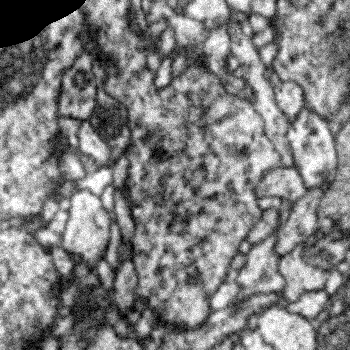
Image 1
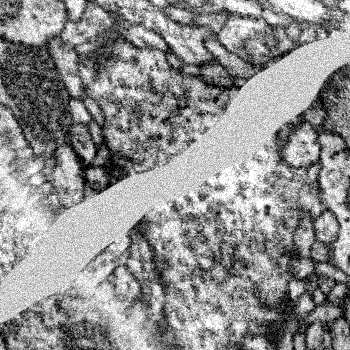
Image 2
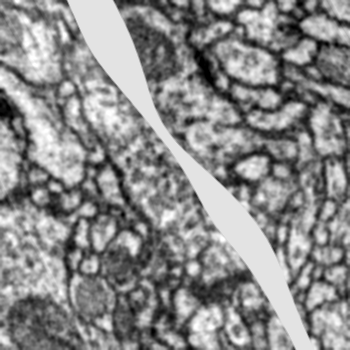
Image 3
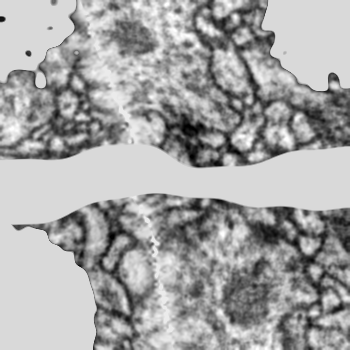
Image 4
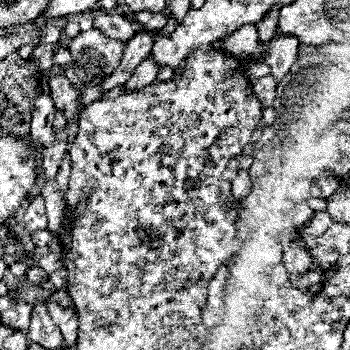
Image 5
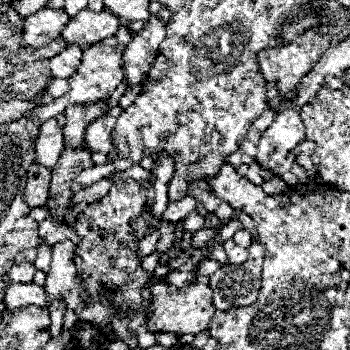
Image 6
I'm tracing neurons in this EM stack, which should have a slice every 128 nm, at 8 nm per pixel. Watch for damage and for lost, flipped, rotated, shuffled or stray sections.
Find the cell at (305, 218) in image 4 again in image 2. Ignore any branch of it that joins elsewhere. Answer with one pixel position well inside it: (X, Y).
(325, 225)

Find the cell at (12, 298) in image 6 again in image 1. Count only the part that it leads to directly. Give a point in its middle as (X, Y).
(238, 0)

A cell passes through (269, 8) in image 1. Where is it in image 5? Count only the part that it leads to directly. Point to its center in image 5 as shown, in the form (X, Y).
(16, 346)

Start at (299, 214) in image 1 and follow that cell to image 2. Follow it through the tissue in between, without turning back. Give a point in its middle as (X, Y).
(235, 66)

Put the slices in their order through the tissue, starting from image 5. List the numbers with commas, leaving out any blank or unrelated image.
5, 2, 1, 3, 6, 4

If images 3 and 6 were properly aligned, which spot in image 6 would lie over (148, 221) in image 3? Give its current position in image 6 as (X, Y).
(186, 213)

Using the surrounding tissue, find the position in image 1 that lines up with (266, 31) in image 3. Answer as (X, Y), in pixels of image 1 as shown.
(306, 267)

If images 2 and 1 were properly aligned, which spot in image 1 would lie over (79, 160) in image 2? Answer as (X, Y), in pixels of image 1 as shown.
(97, 223)

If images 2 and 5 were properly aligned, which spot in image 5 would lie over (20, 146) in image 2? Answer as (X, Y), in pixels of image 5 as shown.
(324, 139)

